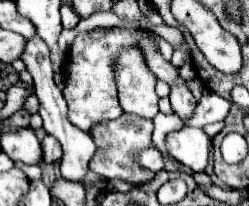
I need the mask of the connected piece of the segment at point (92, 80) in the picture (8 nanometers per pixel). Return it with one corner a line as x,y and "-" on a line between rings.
109,29
103,39
89,39
87,33
79,35
67,55
67,65
65,65
65,89
63,97
69,105
69,121
87,131
99,121
109,121
121,117
119,101
117,101
117,87
115,87
115,77
113,77
113,61
117,59
117,53
123,47
139,47
137,37
129,31
121,29

